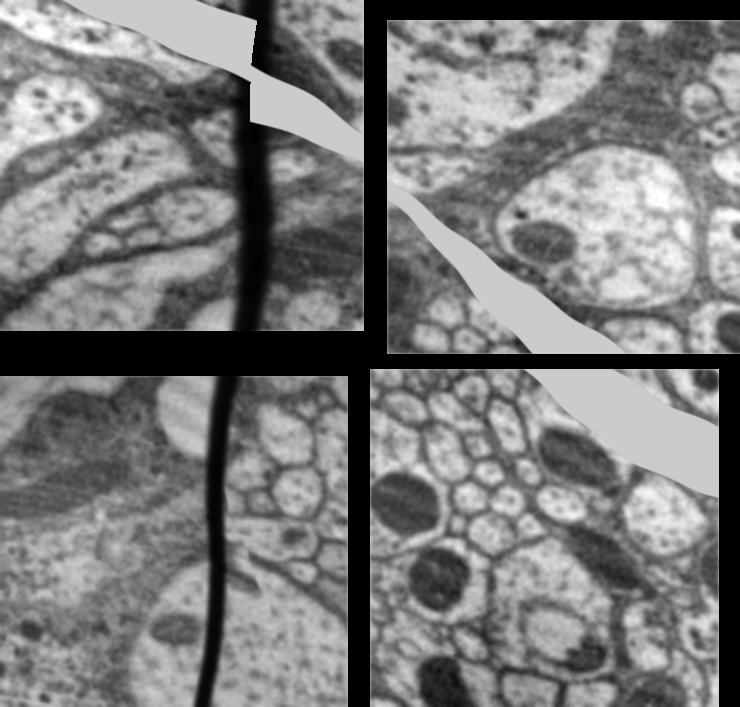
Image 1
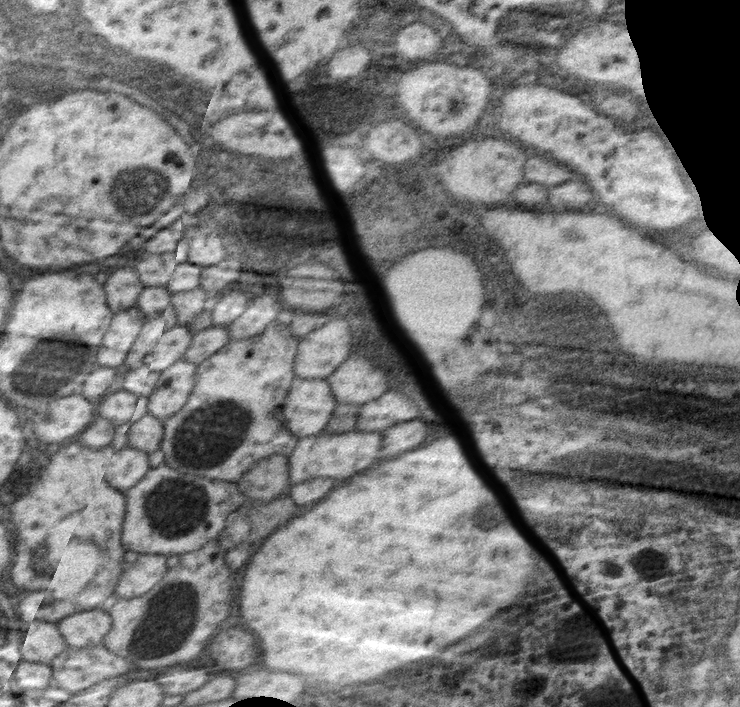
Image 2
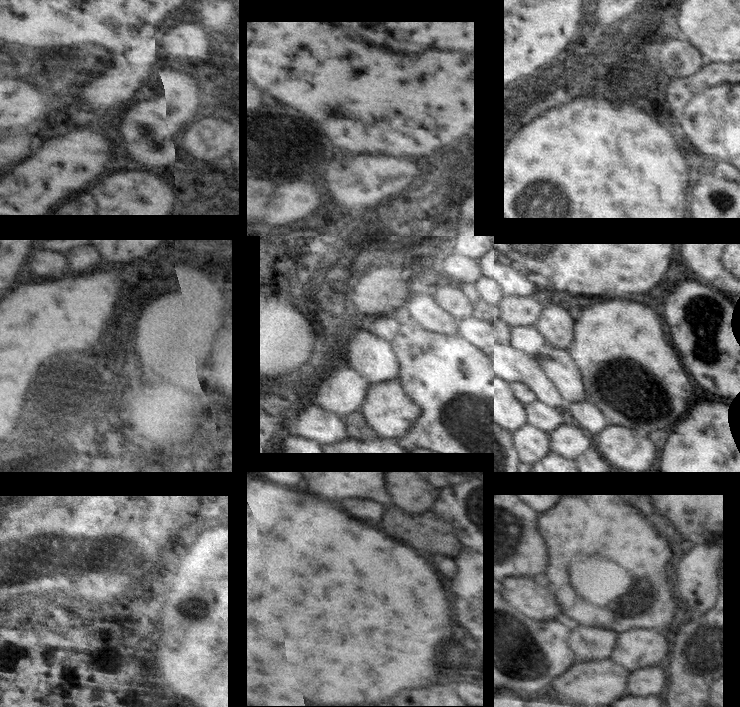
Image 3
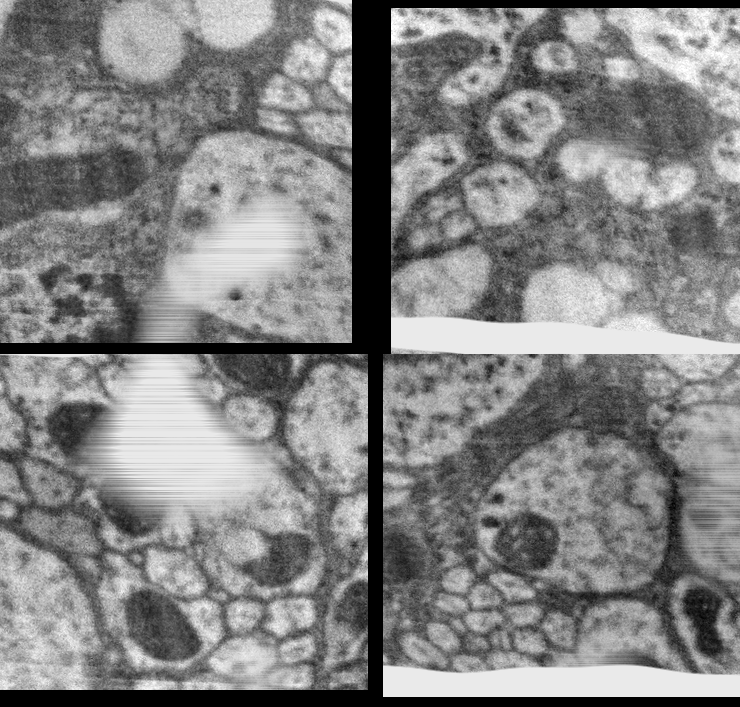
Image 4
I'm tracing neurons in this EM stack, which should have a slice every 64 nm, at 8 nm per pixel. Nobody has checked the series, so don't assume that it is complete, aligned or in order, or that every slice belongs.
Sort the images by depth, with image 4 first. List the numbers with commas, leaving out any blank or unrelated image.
4, 3, 2, 1

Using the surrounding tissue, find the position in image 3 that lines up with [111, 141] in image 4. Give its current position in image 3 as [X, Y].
[121, 525]

